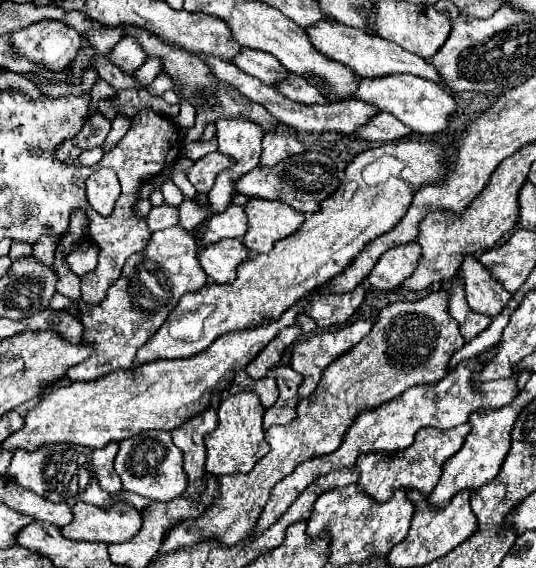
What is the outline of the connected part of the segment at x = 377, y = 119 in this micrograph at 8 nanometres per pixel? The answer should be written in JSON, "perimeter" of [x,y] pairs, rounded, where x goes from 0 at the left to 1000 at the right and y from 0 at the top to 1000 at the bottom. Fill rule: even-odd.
{"perimeter":[[[703,197],[677,225],[662,229],[662,239],[688,250],[733,250],[752,239],[763,239],[767,225],[752,222],[733,201]]]}

